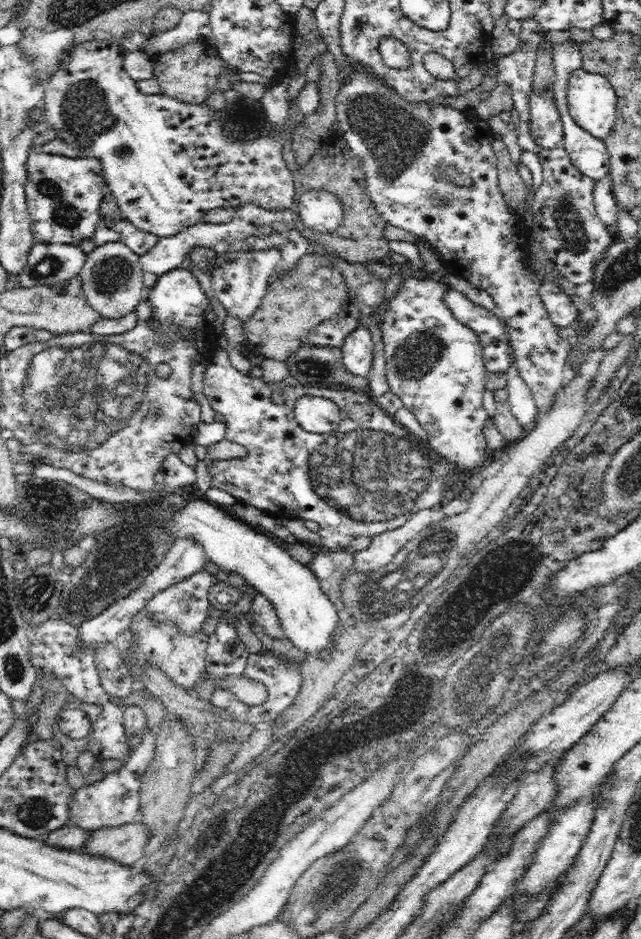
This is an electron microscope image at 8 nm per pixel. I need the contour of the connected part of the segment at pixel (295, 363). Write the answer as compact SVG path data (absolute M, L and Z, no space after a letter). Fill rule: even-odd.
M302 345L287 358L289 375L300 385L328 389L352 389L369 395L368 377L356 376L343 365L343 352L334 346Z

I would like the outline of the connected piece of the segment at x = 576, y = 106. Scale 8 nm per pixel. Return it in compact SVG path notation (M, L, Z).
M578 69L568 79L567 107L576 125L591 136L604 139L613 130L617 114L617 96L611 82L604 76Z

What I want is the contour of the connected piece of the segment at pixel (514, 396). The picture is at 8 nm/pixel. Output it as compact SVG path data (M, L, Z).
M509 346L510 368L506 370L507 382L505 389L508 391L509 405L512 414L518 419L522 428L530 432L538 418L537 406L530 390L520 373L515 369L513 349Z

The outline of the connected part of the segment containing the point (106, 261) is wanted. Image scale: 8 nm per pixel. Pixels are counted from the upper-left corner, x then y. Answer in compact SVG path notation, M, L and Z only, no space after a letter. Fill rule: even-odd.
M109 242L88 253L80 279L88 304L99 313L100 318L126 316L136 310L141 300L143 273L139 256L123 242Z

